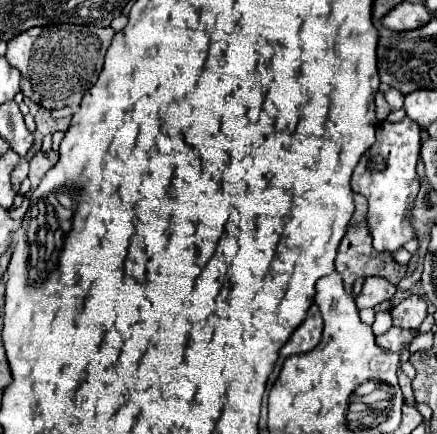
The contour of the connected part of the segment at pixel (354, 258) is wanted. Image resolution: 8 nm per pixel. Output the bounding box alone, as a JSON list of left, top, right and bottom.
[335,194,407,294]

